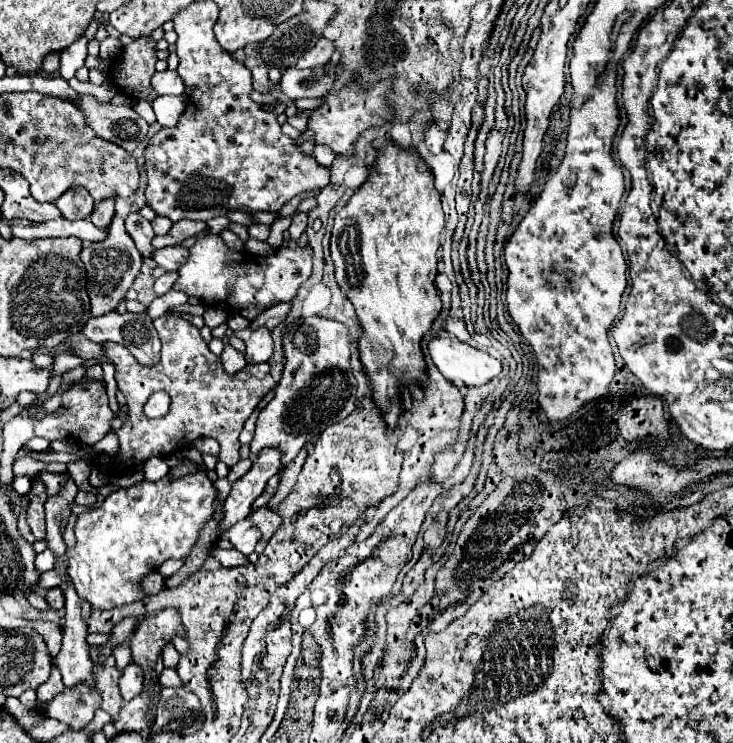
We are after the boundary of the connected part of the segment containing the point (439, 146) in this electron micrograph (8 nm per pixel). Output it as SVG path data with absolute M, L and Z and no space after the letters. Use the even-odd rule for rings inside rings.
M432 124L432 128L426 132L424 144L430 150L430 154L440 154L444 150L444 140L446 140L446 132L442 132L440 128L436 128L436 124Z

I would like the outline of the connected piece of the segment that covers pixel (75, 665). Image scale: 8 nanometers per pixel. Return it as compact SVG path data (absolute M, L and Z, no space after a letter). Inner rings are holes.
M70 578L64 584L64 596L66 596L66 606L64 606L64 638L62 638L62 650L56 656L56 666L62 672L64 686L72 688L76 682L90 682L94 684L94 674L92 674L92 660L86 644L86 626L92 608L86 606L74 594L74 588L70 586Z

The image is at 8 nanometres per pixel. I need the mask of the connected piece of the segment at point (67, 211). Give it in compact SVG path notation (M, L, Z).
M68 190L68 194L62 194L56 202L58 210L62 212L62 218L66 220L84 220L94 210L94 200L86 190Z

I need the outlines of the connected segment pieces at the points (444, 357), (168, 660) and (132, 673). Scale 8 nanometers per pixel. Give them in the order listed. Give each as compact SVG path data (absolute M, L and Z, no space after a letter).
M442 336L428 344L428 352L440 374L458 388L482 386L502 372L500 360L492 358L490 354L468 344L452 344Z
M168 642L168 644L162 648L162 658L164 658L166 668L176 668L176 666L178 666L180 654L178 654L178 650L174 648L174 644L172 644L172 642Z
M138 664L126 666L118 686L120 686L120 694L124 702L130 702L134 696L138 696L142 692L142 666Z

